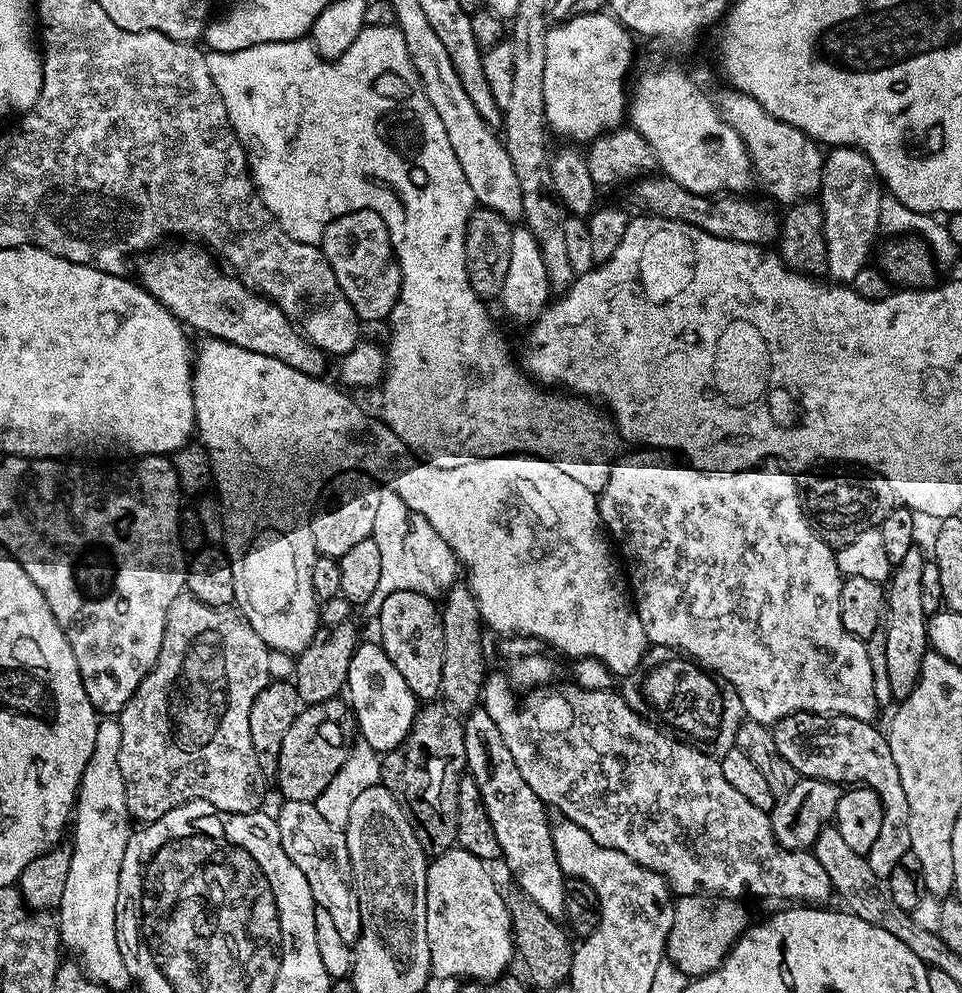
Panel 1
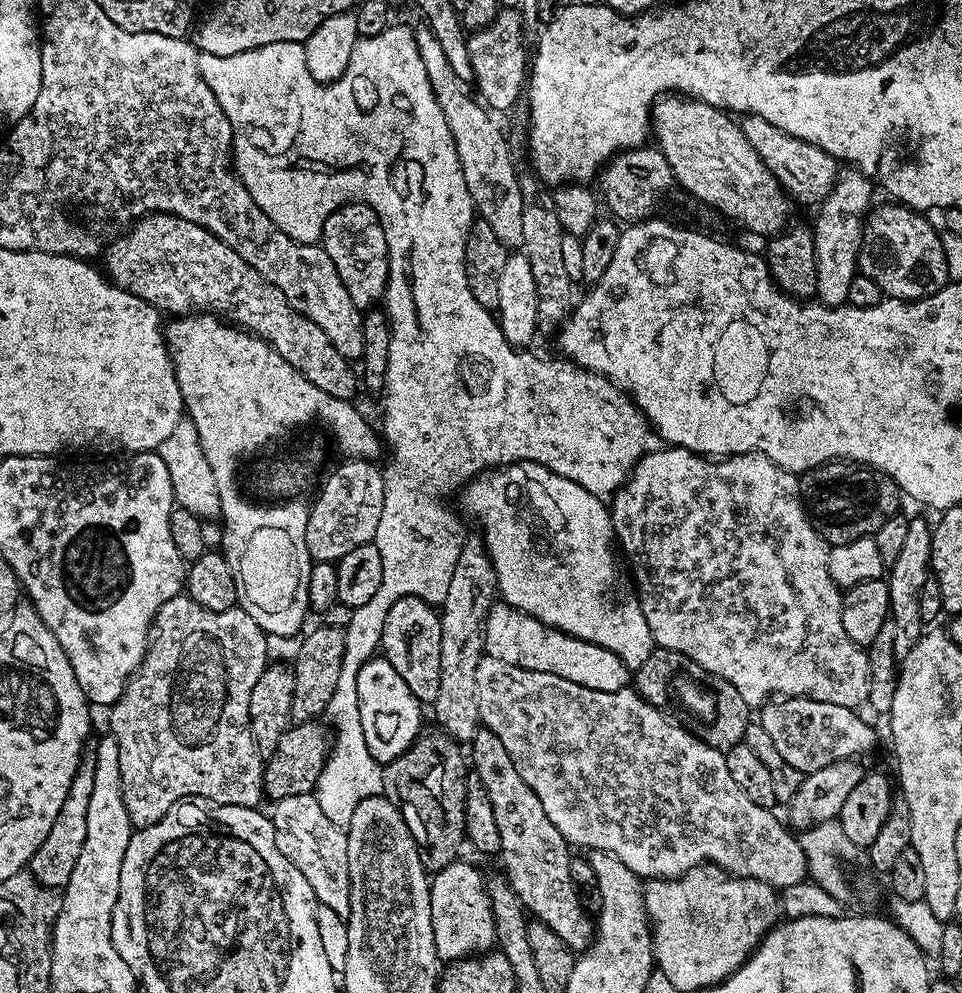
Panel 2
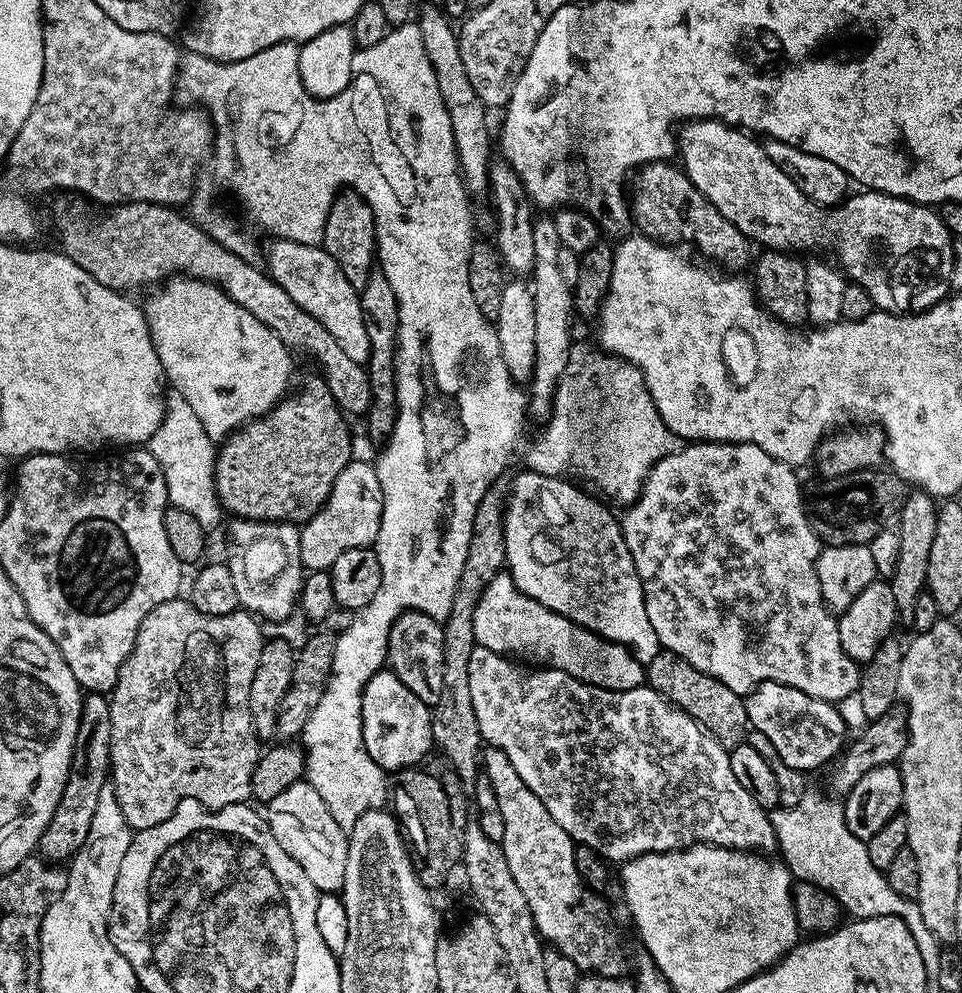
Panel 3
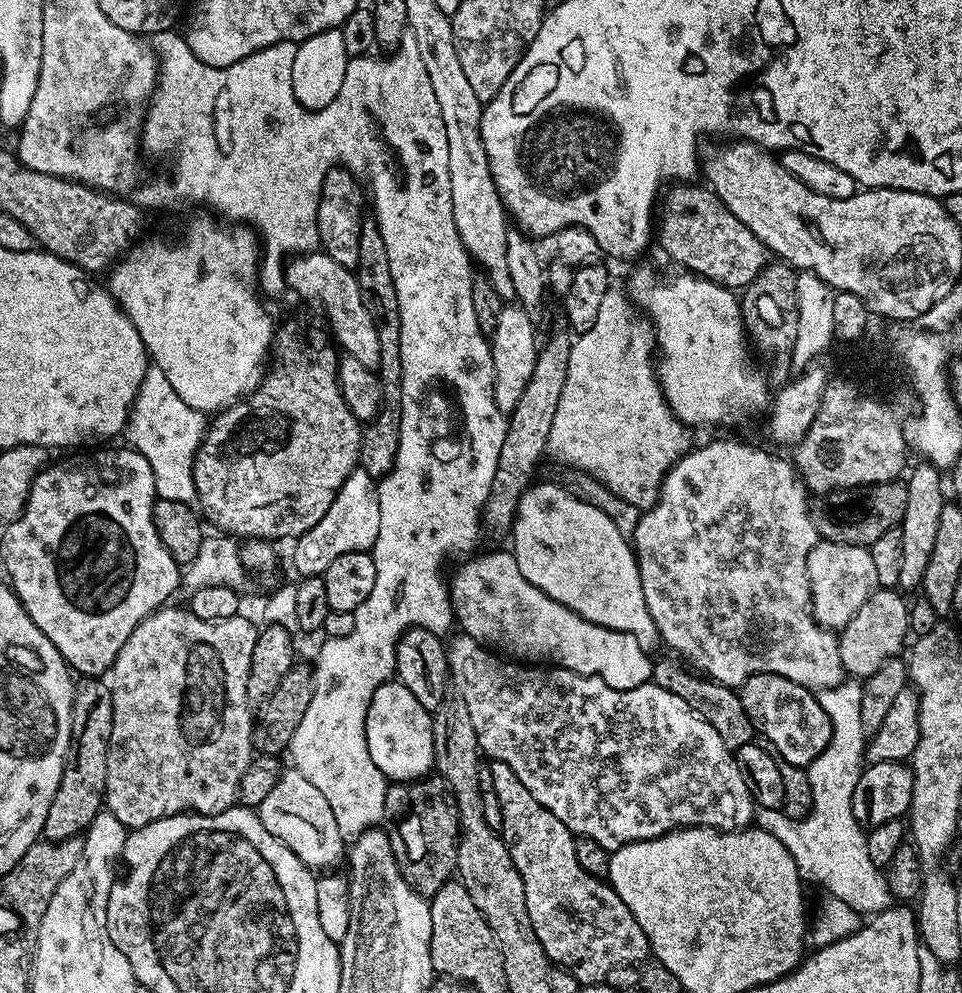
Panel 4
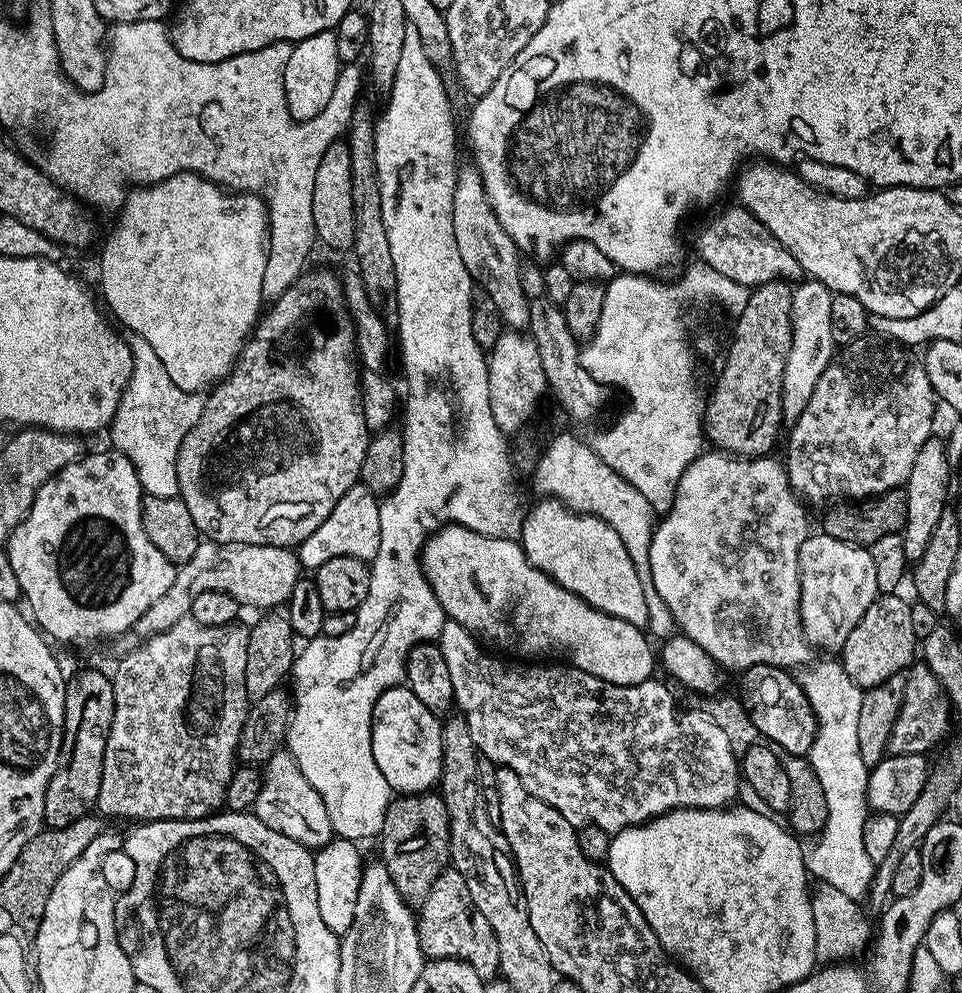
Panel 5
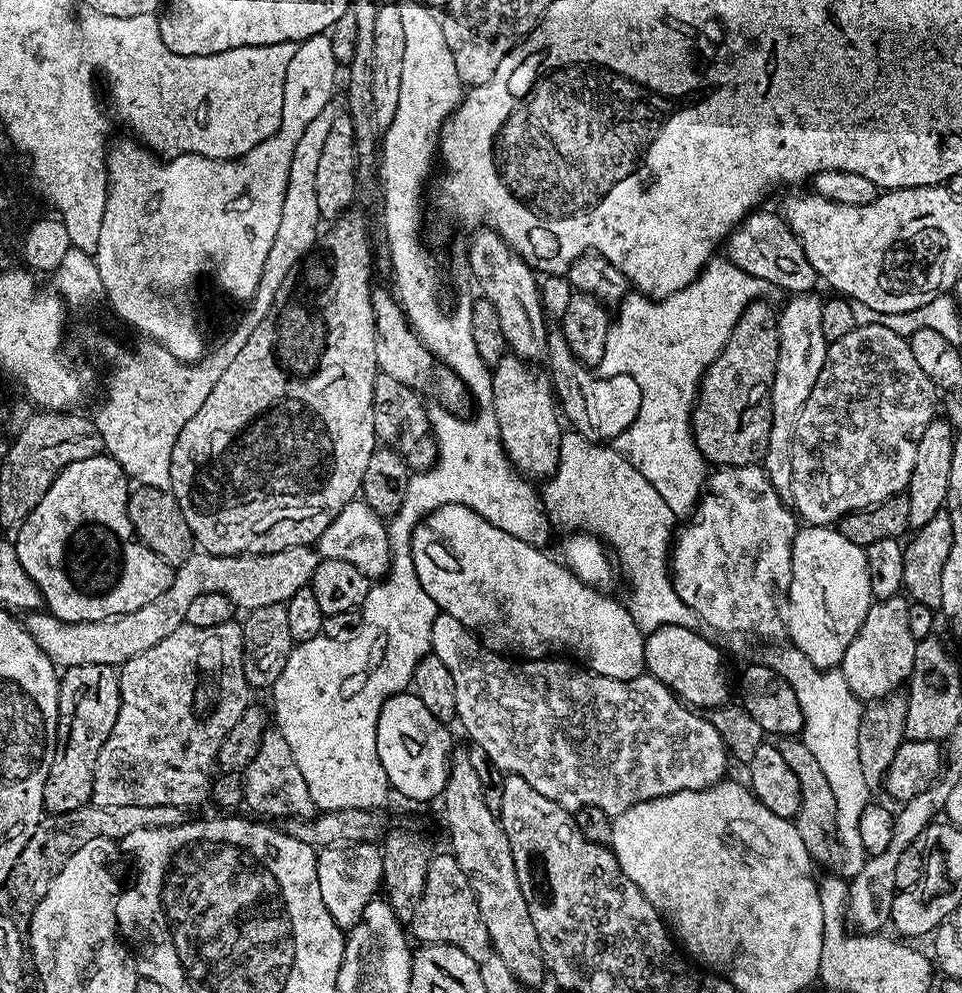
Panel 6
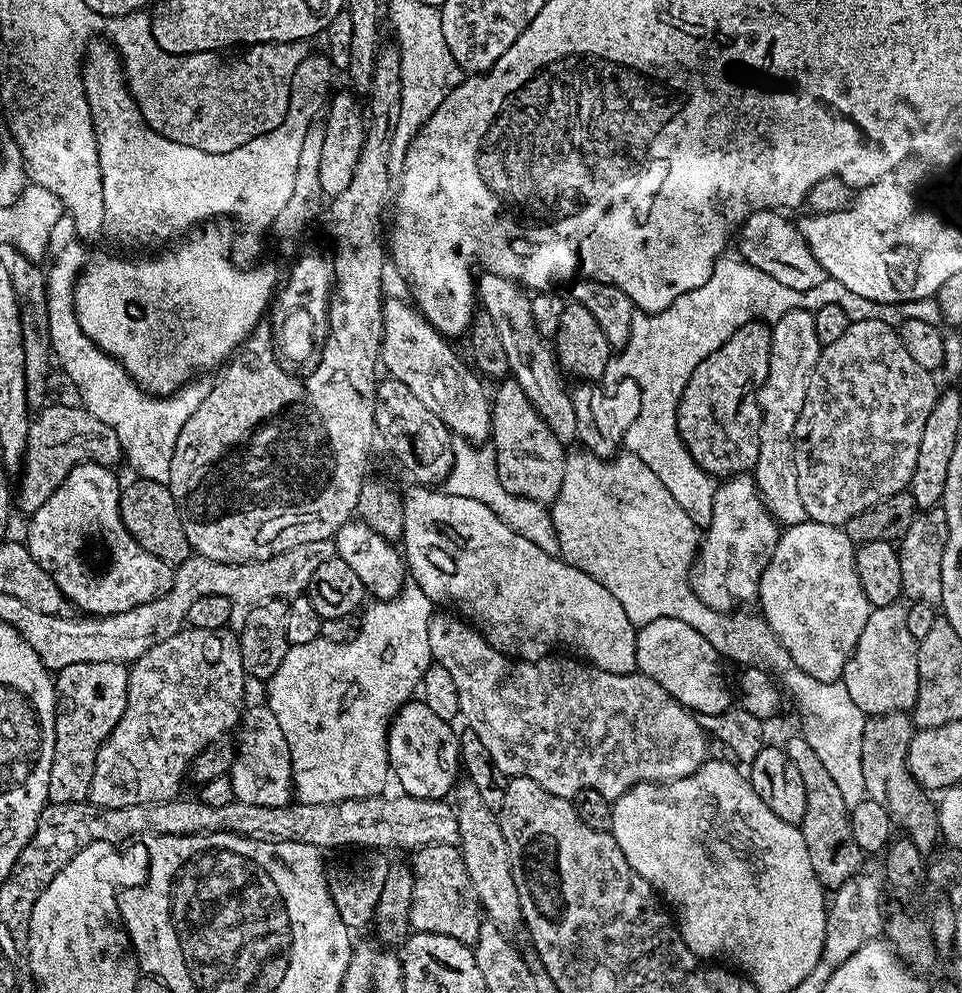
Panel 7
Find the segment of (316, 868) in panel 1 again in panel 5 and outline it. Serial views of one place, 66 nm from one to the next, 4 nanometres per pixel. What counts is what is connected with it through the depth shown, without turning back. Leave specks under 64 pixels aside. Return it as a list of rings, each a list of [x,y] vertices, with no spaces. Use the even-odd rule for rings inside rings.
[[[287,750],[277,752],[275,757],[268,761],[260,781],[260,793],[254,805],[254,814],[270,830],[309,850],[319,850],[334,838],[330,814],[326,814],[326,806],[318,790],[310,786],[298,762]]]

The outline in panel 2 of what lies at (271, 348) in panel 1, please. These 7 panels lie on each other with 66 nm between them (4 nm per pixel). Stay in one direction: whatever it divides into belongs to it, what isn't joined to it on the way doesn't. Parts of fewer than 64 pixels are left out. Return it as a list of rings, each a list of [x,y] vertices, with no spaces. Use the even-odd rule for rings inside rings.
[[[152,212],[140,217],[127,231],[115,237],[107,245],[103,260],[103,271],[113,284],[142,298],[147,304],[153,304],[161,313],[184,314],[189,310],[215,313],[229,325],[247,329],[252,335],[263,338],[274,350],[278,350],[278,354],[282,354],[282,358],[286,358],[286,362],[290,362],[290,366],[294,366],[294,370],[302,374],[302,378],[318,386],[318,390],[326,390],[326,394],[339,400],[353,401],[356,398],[355,394],[360,390],[359,375],[355,367],[342,354],[338,354],[338,350],[334,350],[334,342],[322,334],[322,326],[314,326],[310,318],[298,314],[298,310],[286,302],[286,294],[282,294],[274,282],[266,282],[266,278],[262,278],[262,274],[258,274],[258,270],[254,270],[254,266],[250,266],[242,254],[210,234],[210,230],[174,214]]]

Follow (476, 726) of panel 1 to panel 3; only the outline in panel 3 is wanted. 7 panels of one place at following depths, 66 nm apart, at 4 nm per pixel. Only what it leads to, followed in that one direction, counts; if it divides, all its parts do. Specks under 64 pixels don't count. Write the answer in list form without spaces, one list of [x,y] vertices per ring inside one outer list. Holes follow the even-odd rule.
[[[491,746],[485,747],[482,752],[482,772],[490,778],[490,786],[494,786],[494,798],[498,798],[498,810],[502,810],[502,826],[504,839],[502,847],[506,854],[506,862],[510,866],[510,874],[514,874],[514,882],[526,894],[526,903],[530,905],[530,914],[536,923],[536,931],[541,941],[558,949],[574,966],[578,966],[581,973],[597,976],[619,977],[624,968],[624,948],[620,945],[620,936],[616,933],[616,924],[612,921],[612,912],[603,895],[594,892],[584,884],[575,869],[575,850],[577,845],[572,837],[554,822],[554,818],[542,806],[542,802],[518,778],[514,766],[510,766],[510,758],[502,754],[502,750]]]

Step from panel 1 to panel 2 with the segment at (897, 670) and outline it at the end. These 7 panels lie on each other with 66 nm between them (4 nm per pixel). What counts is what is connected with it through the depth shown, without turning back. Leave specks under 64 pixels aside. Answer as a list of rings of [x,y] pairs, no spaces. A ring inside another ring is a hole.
[[[909,519],[902,551],[886,572],[890,590],[890,619],[894,622],[894,654],[898,658],[910,654],[911,648],[918,643],[926,628],[922,618],[922,586],[926,586],[930,578],[931,545],[932,524],[929,521]]]

